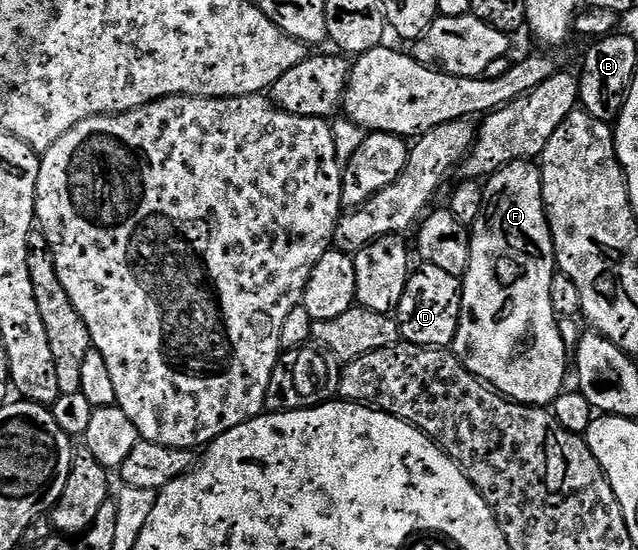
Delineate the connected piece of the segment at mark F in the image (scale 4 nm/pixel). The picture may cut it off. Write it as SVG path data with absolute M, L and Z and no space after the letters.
M530 161L512 162L502 173L496 172L486 179L482 196L482 210L469 226L471 251L467 273L461 279L463 299L453 353L470 374L504 398L522 406L547 408L565 389L563 381L569 378L569 351L562 343L549 298L550 281L557 273L557 263L547 212L543 209L543 181Z

